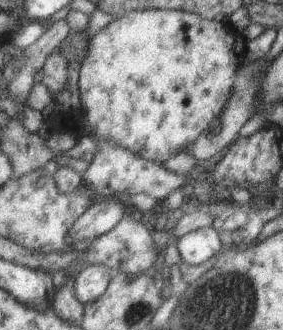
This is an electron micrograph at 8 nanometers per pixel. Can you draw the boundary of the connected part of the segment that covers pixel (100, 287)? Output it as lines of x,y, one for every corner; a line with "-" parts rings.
104,264
87,267
75,278
74,296
84,306
94,303
106,293
113,278
114,273

